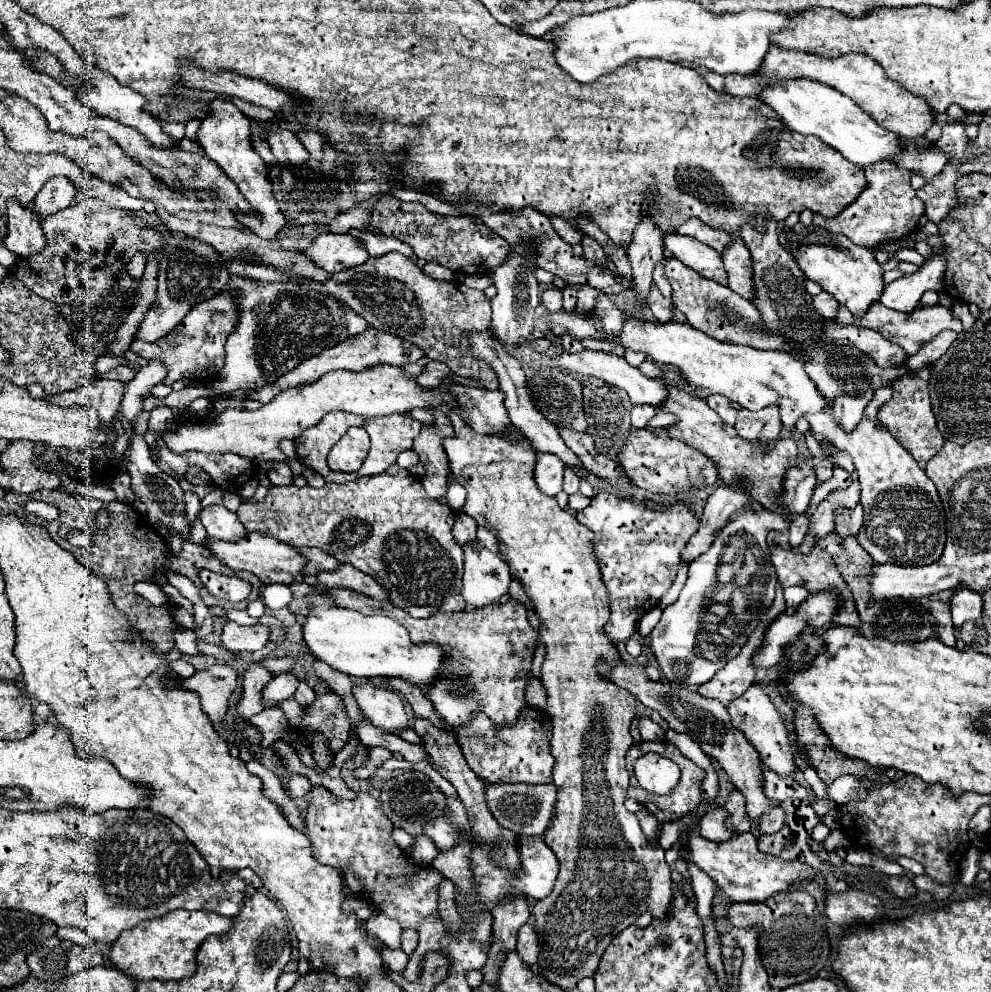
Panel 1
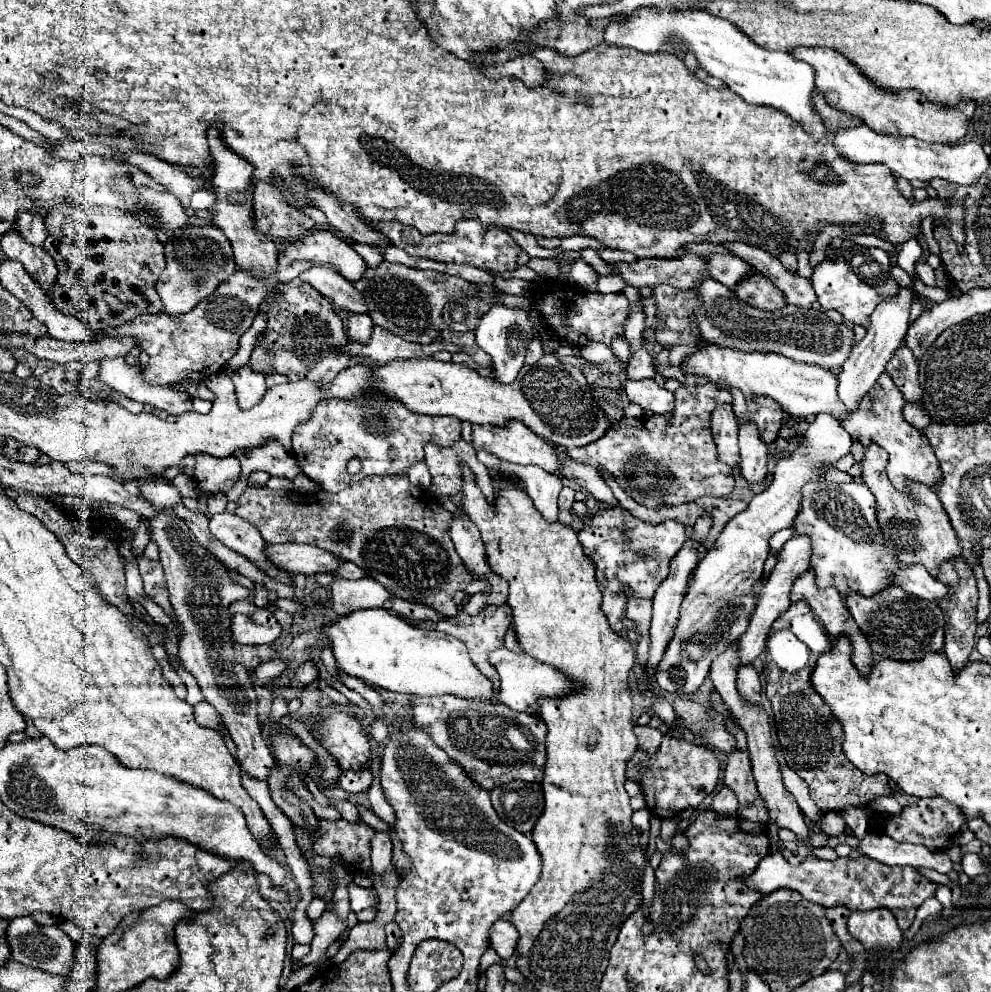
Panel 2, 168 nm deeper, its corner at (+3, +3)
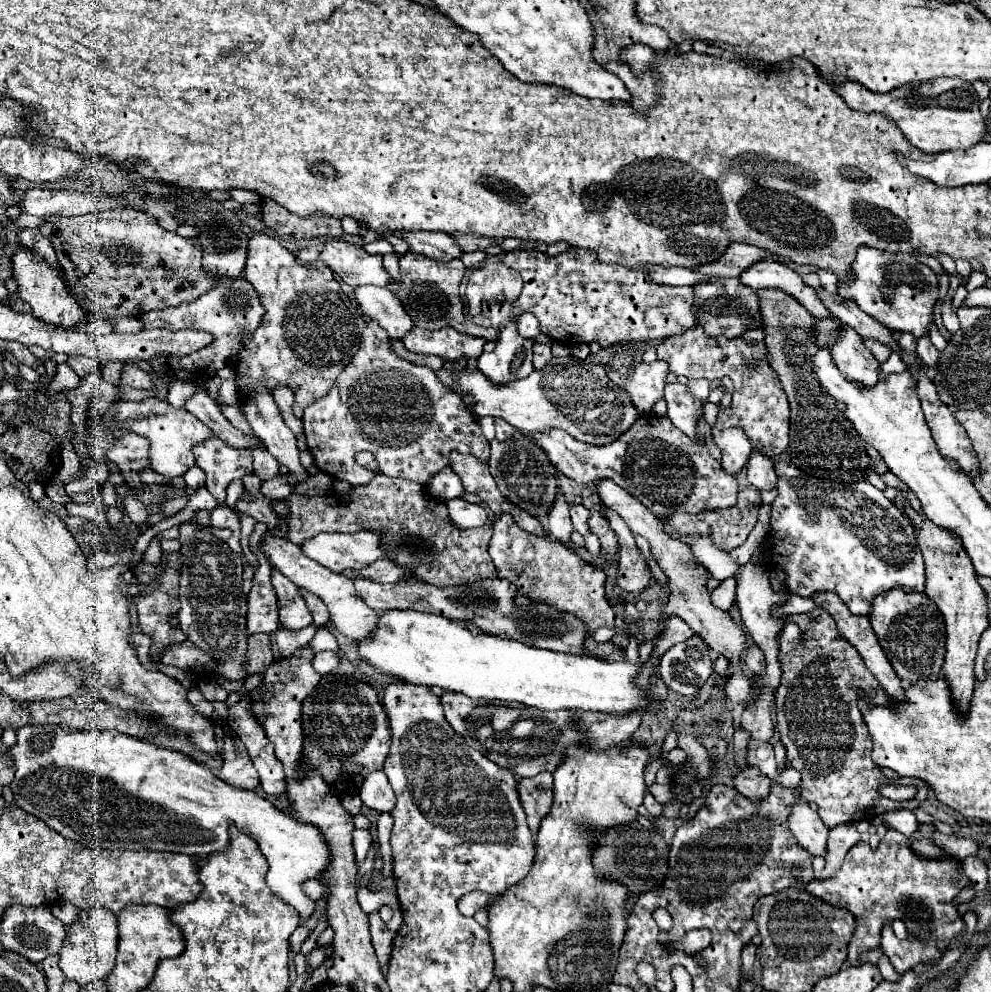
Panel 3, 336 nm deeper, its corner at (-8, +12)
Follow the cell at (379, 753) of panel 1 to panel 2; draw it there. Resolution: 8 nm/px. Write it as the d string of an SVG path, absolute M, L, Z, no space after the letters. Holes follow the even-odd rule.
M360 770L360 772L342 772L340 774L340 786L348 792L348 794L360 794L360 792L368 792L372 786L372 772L370 770Z

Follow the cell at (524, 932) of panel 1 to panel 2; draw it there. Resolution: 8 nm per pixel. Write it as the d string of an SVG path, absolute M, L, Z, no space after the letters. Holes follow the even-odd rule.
M496 920L492 924L490 930L490 946L502 956L502 958L510 958L514 952L518 940L518 932L516 928L512 928L512 924L508 920Z

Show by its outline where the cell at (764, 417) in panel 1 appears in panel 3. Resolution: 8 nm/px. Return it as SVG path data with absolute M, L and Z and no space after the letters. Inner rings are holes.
M753 451L747 463L747 479L757 489L773 489L777 485L773 459L761 451Z

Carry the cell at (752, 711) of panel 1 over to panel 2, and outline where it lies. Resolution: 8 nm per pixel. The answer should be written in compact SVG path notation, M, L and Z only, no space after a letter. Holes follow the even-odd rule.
M746 664L738 668L738 692L752 704L762 704L762 684L754 666Z

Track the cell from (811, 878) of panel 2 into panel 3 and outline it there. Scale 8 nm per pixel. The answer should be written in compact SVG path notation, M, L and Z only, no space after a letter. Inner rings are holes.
M889 829L877 849L857 843L845 855L843 865L829 879L811 879L805 889L835 907L845 907L857 919L855 935L849 943L849 963L863 965L863 953L879 947L883 925L895 919L911 921L911 935L917 939L955 939L963 929L963 917L953 907L955 895L969 885L959 859L923 859L911 853L911 839Z

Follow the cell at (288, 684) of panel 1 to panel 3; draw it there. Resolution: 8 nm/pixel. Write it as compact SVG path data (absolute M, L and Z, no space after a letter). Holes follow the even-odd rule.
M329 651L317 653L317 655L313 657L313 667L315 667L315 671L321 673L321 675L331 673L331 671L337 667L337 663L339 663L339 655L329 653Z

